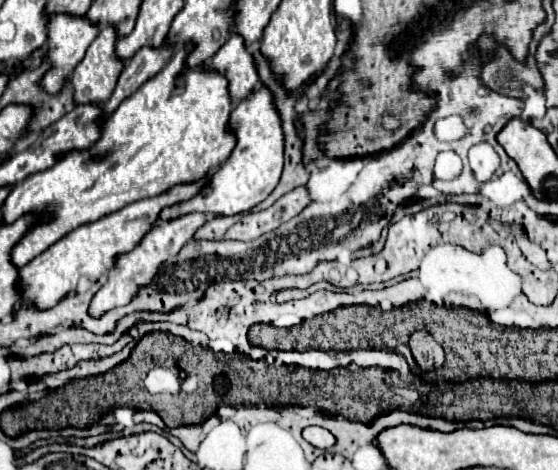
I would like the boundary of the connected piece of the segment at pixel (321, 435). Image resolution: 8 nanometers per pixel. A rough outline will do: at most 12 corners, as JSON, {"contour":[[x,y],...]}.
{"contour":[[306,427],[304,439],[318,449],[330,449],[334,435],[322,427]]}

